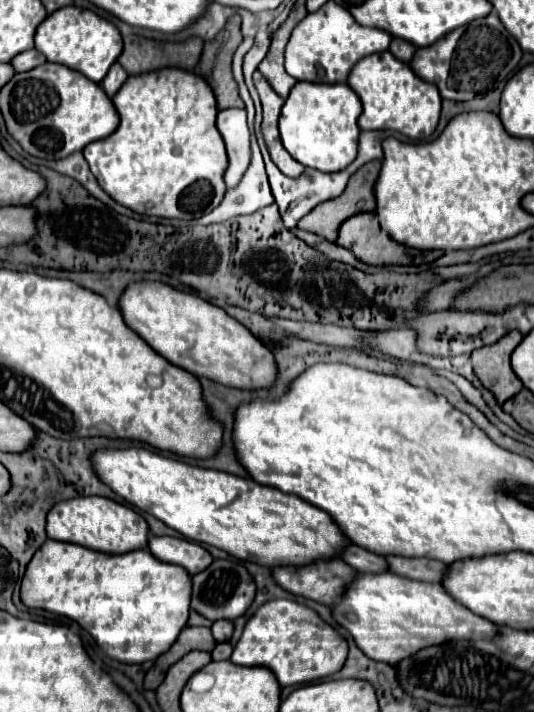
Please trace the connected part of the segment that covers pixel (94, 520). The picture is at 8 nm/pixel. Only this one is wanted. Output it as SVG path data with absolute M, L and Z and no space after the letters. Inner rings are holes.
M75 497L59 501L47 515L47 537L55 541L67 541L85 545L105 553L125 553L147 547L149 529L143 517L133 509L107 499L107 497Z

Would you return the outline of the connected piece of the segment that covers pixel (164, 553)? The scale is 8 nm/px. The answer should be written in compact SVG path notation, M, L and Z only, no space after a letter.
M169 535L151 537L149 549L159 561L181 565L191 575L205 569L213 561L211 553L207 549L203 549L199 543L179 539L179 537L169 537Z

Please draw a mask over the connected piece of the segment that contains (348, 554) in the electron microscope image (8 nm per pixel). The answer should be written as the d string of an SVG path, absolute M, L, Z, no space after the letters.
M349 543L347 547L341 549L339 553L339 559L343 559L347 565L351 565L355 571L385 571L387 569L387 563L381 555L375 555L359 545L353 545Z

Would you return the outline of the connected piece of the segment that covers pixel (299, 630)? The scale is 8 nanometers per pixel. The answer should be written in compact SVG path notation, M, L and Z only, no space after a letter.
M273 599L261 605L247 621L231 661L237 665L261 665L271 669L281 687L303 685L337 673L347 657L347 641L319 615L295 601Z

